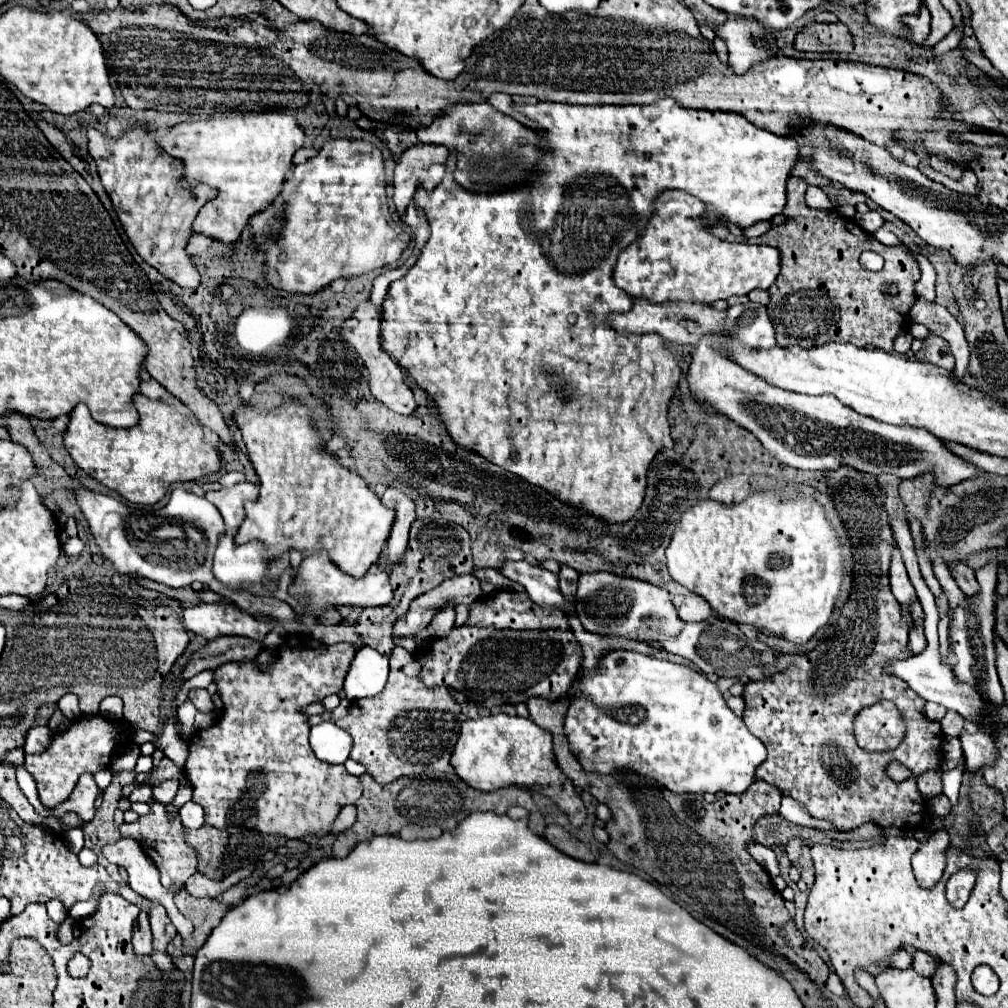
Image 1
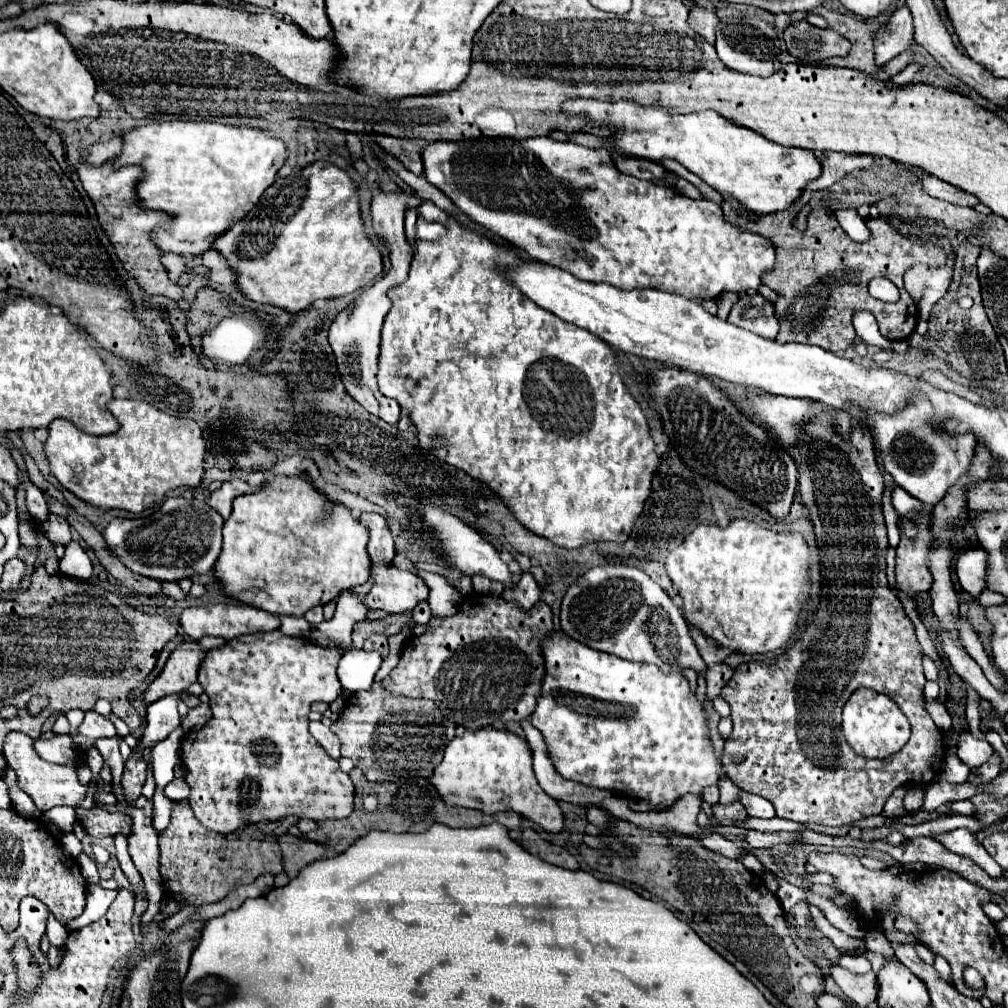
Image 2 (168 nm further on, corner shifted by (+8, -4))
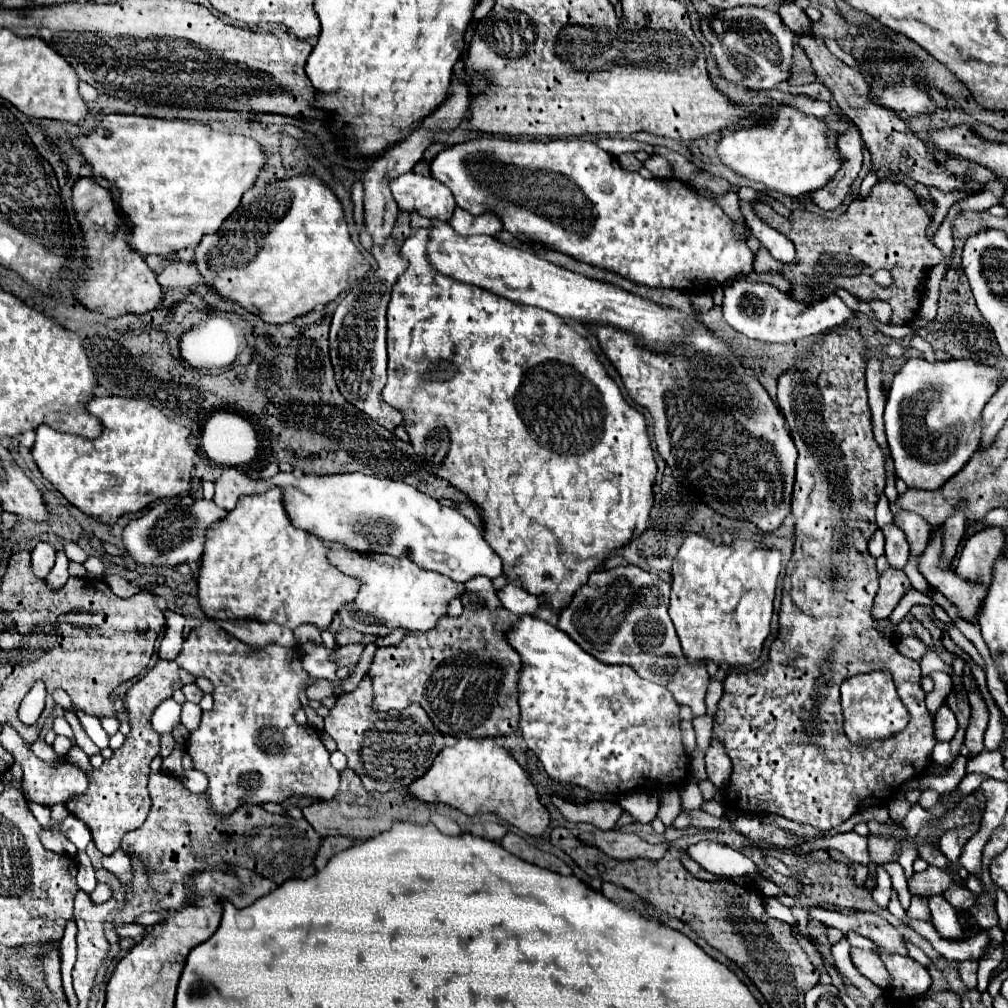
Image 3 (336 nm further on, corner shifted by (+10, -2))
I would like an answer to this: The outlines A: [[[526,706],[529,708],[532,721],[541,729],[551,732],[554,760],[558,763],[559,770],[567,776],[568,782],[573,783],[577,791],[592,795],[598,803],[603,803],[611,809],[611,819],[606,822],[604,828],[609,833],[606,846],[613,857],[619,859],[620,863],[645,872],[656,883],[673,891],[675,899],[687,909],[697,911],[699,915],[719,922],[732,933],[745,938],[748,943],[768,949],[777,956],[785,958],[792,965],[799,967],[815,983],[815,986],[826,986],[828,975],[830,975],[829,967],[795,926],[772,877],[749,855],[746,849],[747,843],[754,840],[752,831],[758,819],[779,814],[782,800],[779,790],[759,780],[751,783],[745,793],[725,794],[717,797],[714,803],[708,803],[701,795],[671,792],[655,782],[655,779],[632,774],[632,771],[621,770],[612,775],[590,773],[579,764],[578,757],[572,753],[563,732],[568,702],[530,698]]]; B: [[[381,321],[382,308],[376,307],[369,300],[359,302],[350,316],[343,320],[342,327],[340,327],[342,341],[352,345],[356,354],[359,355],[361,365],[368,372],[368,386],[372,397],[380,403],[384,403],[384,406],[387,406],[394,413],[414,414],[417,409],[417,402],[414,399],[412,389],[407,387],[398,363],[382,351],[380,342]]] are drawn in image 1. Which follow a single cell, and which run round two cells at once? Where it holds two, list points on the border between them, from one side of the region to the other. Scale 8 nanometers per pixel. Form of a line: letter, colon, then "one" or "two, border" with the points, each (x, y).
A: one
B: one

